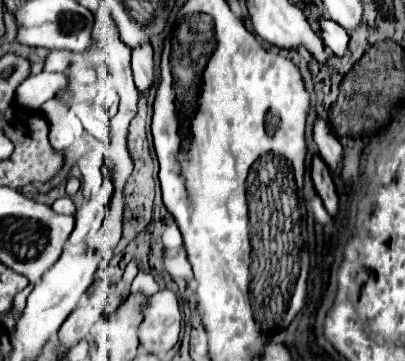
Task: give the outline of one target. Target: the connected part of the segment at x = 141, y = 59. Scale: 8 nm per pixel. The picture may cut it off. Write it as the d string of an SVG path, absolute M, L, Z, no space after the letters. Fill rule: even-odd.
M142 44L138 50L132 54L132 70L134 70L134 80L136 88L148 96L152 84L154 84L154 54L152 46Z

